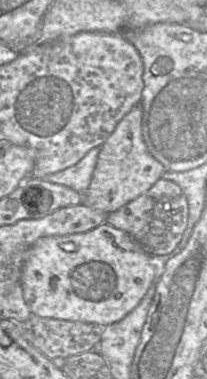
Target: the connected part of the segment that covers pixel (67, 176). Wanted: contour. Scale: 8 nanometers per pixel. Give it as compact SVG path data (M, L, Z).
M101 146L94 147L76 164L42 179L84 194L90 185L100 150Z

